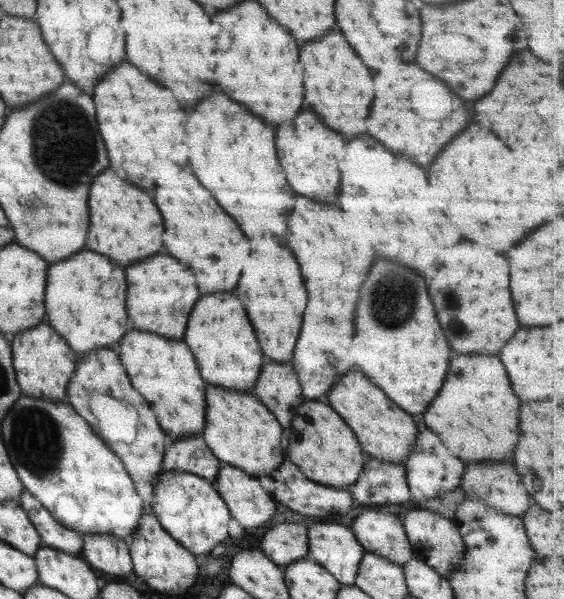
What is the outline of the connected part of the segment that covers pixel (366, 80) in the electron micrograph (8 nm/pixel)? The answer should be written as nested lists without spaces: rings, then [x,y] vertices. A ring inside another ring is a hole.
[[[328,33],[300,47],[300,63],[304,67],[304,97],[310,111],[314,111],[328,129],[346,139],[366,133],[364,121],[372,101],[372,77],[362,61],[354,55],[349,43],[338,33]]]

